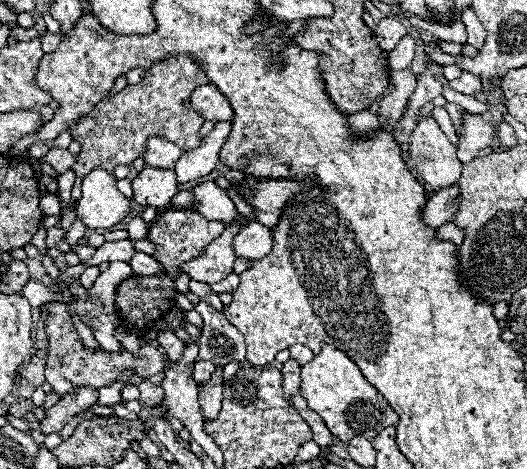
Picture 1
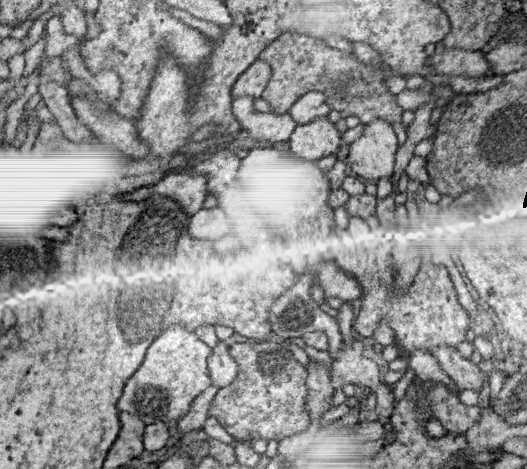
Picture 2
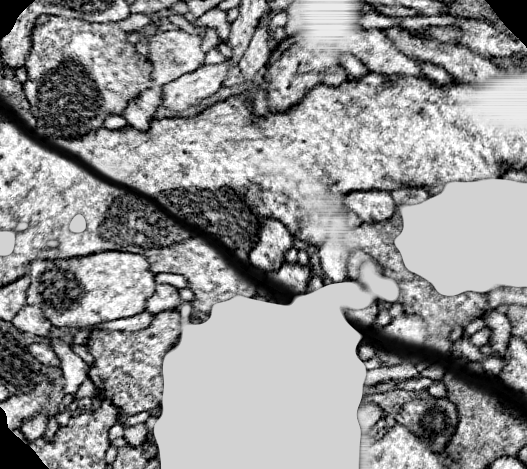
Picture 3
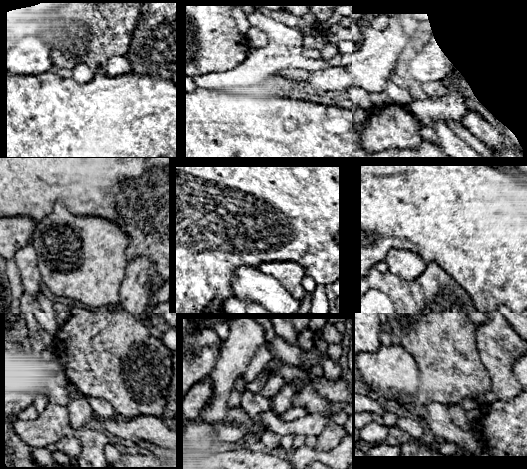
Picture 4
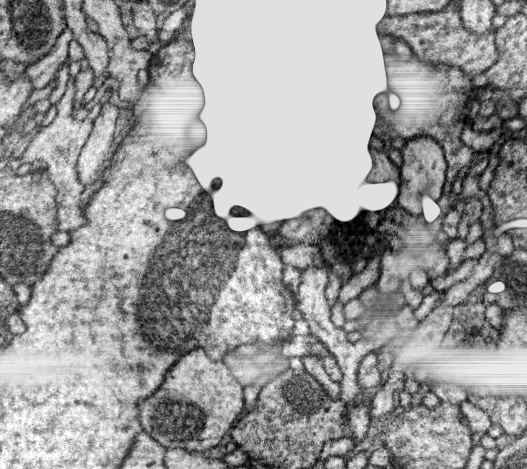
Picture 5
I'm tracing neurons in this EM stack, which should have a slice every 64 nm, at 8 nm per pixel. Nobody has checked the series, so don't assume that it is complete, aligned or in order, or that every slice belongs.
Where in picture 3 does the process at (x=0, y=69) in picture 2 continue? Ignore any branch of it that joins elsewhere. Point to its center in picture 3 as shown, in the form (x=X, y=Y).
(x=214, y=19)

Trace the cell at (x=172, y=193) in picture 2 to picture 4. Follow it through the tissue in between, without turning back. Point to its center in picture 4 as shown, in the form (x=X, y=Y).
(x=289, y=274)

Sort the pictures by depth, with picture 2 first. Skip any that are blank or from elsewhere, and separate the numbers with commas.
2, 1, 3, 5, 4

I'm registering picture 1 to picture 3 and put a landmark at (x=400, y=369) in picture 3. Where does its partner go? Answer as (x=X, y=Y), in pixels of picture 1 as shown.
(x=62, y=263)

